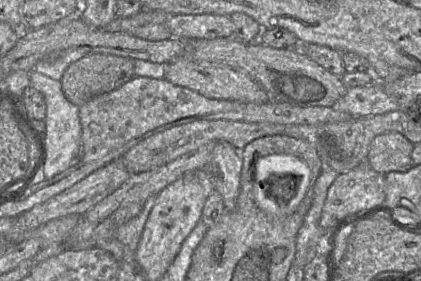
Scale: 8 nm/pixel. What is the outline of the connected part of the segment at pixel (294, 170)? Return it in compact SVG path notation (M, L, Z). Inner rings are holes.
M272 154L259 158L254 167L254 196L257 205L260 208L259 184L265 186L275 176L289 174L291 178L297 181L297 187L300 180L306 180L306 185L313 185L313 176L309 166L300 158L289 154Z

